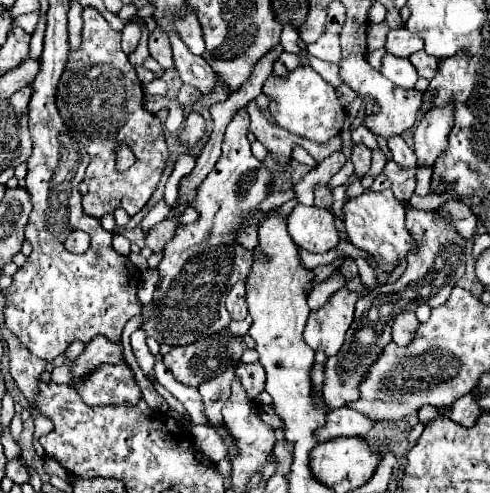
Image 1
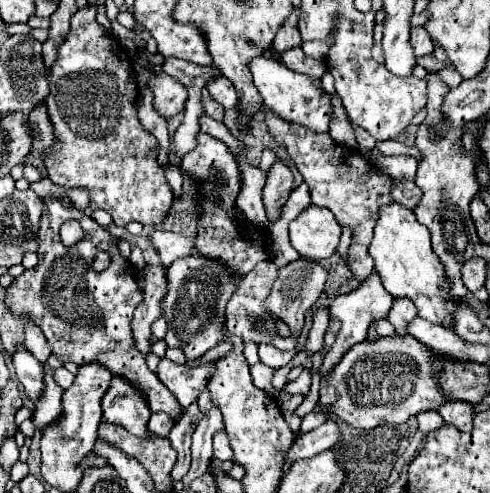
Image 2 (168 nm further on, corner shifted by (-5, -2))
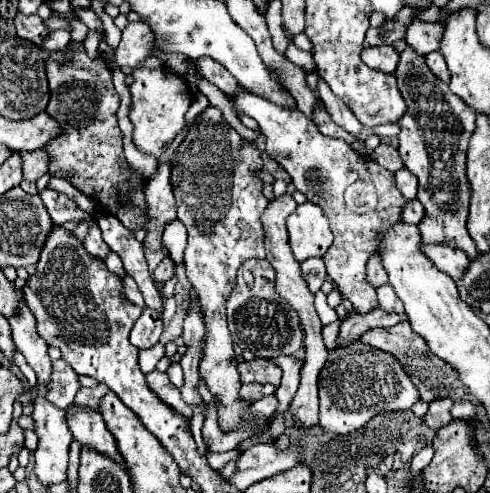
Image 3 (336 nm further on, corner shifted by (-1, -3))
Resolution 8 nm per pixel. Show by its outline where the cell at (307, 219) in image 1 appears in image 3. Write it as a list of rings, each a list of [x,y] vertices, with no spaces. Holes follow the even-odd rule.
[[[312,202],[300,204],[290,216],[288,216],[288,234],[290,234],[290,248],[294,252],[294,258],[298,262],[304,262],[306,258],[324,256],[332,242],[332,232],[328,226],[328,220]]]

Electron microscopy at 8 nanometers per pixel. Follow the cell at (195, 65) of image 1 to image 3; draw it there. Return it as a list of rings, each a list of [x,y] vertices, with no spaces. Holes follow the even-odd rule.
[[[244,88],[232,98],[232,102],[238,114],[246,114],[258,122],[260,132],[266,138],[266,154],[290,174],[296,190],[300,190],[312,204],[324,210],[334,234],[334,242],[324,254],[328,276],[360,314],[376,308],[376,290],[366,282],[366,262],[378,246],[378,232],[384,226],[400,220],[400,210],[406,204],[406,198],[394,184],[394,174],[372,158],[352,150],[344,140],[324,136],[300,110],[282,110],[280,106]],[[356,180],[370,180],[378,190],[378,206],[368,214],[354,214],[344,204],[344,190]]]

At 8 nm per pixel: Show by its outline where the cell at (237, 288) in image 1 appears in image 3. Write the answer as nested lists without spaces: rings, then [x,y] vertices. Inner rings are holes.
[[[250,258],[240,266],[236,286],[226,302],[228,330],[234,338],[234,344],[238,344],[242,350],[250,350],[258,358],[274,358],[282,354],[294,356],[302,348],[302,340],[304,340],[298,314],[284,298],[278,296],[274,282],[276,282],[276,274],[270,262]]]

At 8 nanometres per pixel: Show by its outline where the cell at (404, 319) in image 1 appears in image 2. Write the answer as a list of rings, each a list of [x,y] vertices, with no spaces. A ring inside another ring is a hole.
[[[396,297],[392,309],[388,311],[388,321],[396,327],[398,335],[406,335],[406,325],[416,317],[414,303],[408,297]]]

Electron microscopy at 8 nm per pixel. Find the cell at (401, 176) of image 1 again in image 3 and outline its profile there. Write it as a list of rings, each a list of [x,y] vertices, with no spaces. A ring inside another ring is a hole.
[[[408,200],[406,206],[402,208],[402,220],[410,224],[418,224],[424,216],[424,206],[418,200]]]

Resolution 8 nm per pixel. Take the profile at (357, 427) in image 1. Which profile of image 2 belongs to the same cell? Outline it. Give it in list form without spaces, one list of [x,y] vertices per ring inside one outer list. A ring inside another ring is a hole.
[[[326,421],[310,433],[302,433],[294,437],[294,443],[288,451],[284,451],[286,463],[294,463],[298,459],[310,459],[326,449],[330,449],[338,441],[338,425],[334,421]]]

